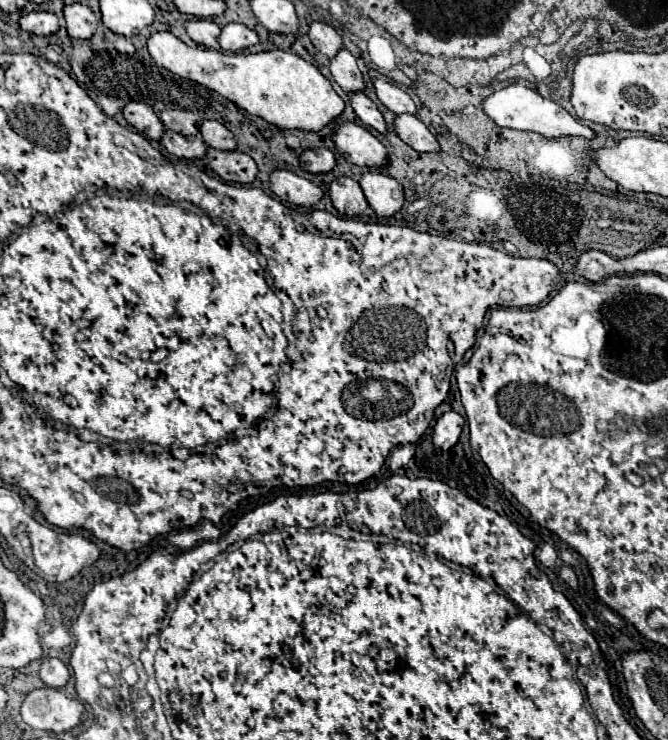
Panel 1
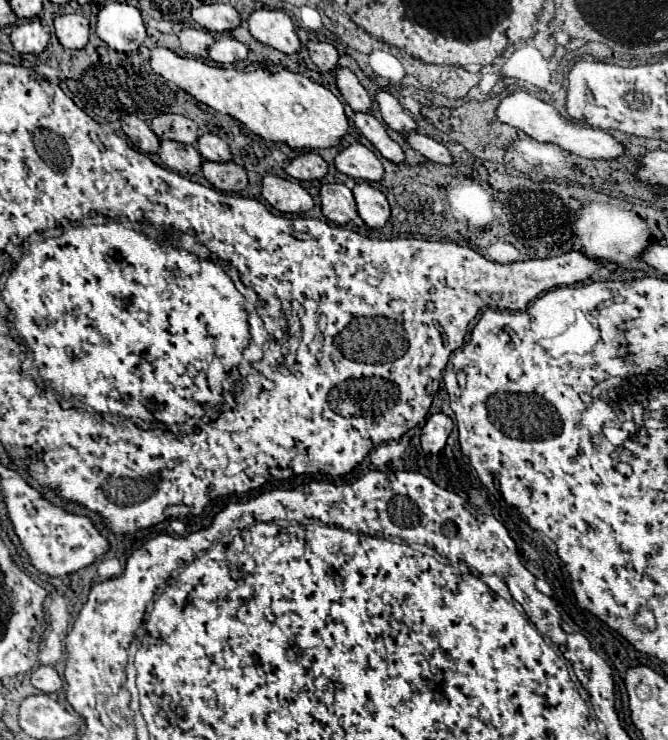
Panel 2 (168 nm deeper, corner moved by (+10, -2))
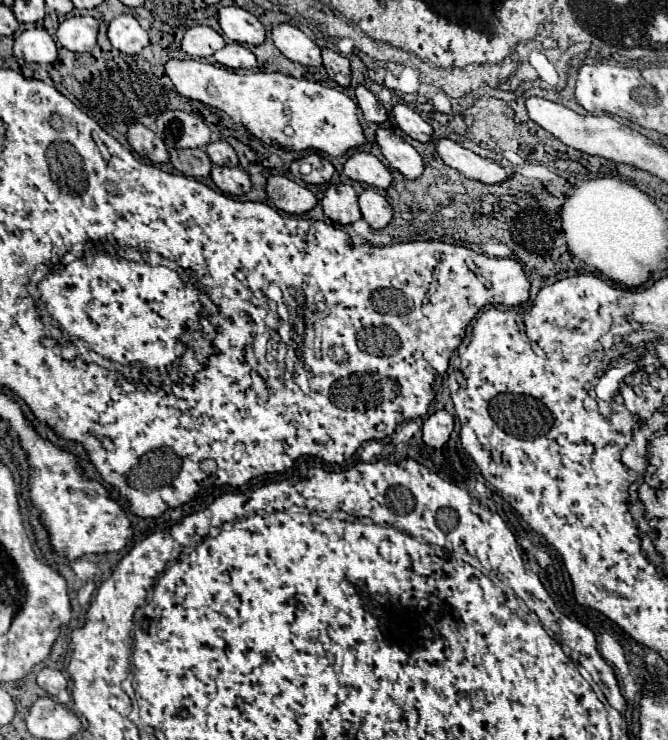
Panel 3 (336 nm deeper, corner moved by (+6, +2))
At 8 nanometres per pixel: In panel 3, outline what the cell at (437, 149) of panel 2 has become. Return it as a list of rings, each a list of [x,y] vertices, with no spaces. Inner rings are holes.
[[[438,140],[436,152],[442,156],[442,160],[456,168],[460,174],[464,174],[470,180],[478,180],[482,184],[500,184],[510,178],[508,170],[500,164],[496,164],[490,158],[482,158],[474,154],[472,150],[452,142],[452,140]]]

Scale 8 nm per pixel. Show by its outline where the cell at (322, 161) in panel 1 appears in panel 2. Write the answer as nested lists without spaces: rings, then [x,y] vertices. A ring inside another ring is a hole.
[[[302,152],[286,166],[286,174],[298,180],[320,180],[328,174],[328,164],[316,152]]]

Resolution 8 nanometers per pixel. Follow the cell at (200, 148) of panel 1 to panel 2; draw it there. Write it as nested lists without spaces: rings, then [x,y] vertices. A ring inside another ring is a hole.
[[[164,140],[160,142],[158,156],[164,166],[180,174],[196,174],[202,166],[202,156],[192,144],[176,144],[172,140]]]

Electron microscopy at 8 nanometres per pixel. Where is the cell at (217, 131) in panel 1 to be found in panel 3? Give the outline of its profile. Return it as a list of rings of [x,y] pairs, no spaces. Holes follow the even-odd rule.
[[[224,140],[208,144],[206,154],[210,156],[212,164],[216,164],[216,166],[238,166],[238,156],[236,156],[234,148]]]

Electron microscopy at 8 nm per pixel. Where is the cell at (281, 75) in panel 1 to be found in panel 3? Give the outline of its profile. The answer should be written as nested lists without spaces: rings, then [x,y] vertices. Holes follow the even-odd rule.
[[[170,60],[166,64],[166,74],[170,76],[174,88],[190,100],[198,100],[206,106],[218,108],[226,112],[234,122],[242,124],[252,136],[266,144],[280,144],[288,150],[320,150],[330,156],[342,156],[352,148],[358,148],[366,142],[366,136],[362,132],[362,126],[356,116],[356,104],[340,90],[322,86],[318,82],[310,80],[298,80],[284,74],[254,74],[254,72],[234,72],[222,66],[214,66],[210,62],[198,62],[198,60]],[[290,108],[290,120],[284,110]],[[292,126],[292,134],[286,134],[284,128]]]

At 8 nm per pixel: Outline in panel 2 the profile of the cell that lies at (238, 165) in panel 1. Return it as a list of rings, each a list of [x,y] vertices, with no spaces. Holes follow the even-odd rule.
[[[210,162],[202,164],[204,178],[222,192],[240,192],[248,186],[246,170],[236,162]]]

